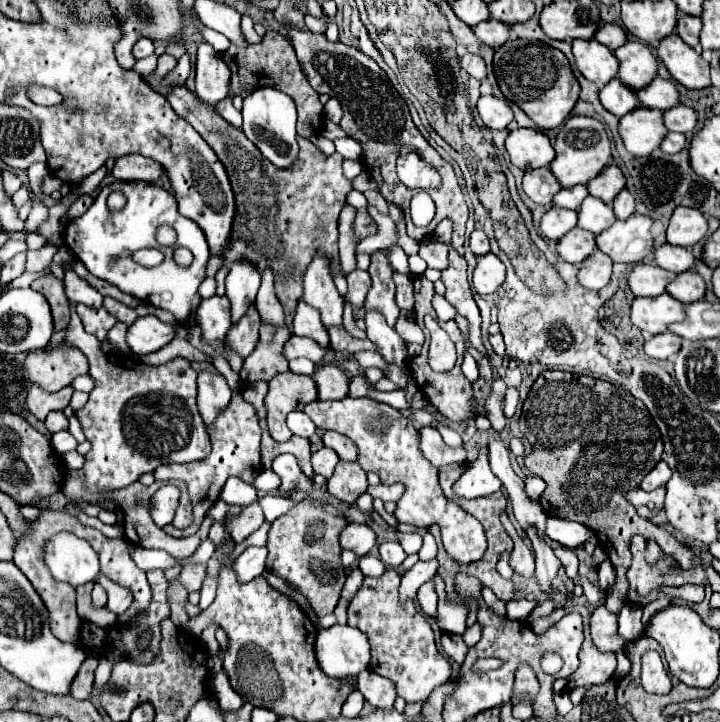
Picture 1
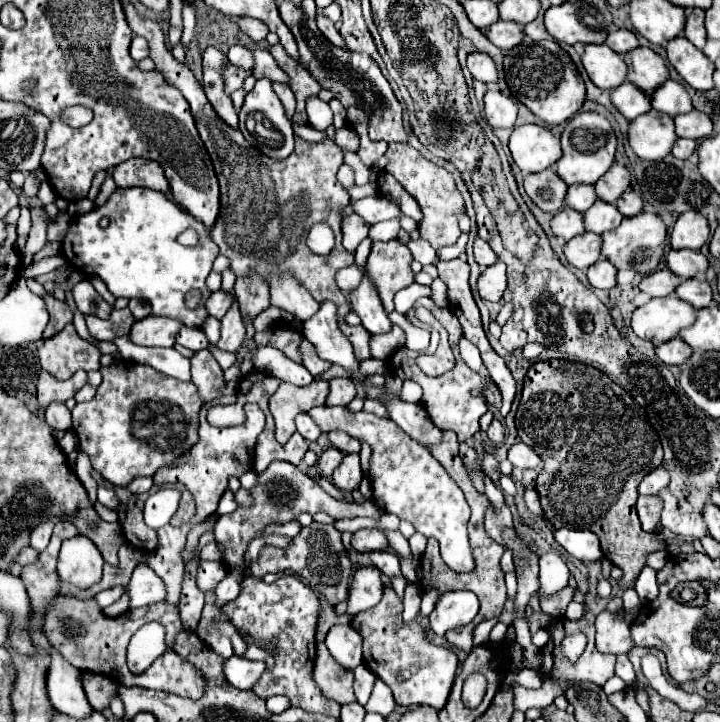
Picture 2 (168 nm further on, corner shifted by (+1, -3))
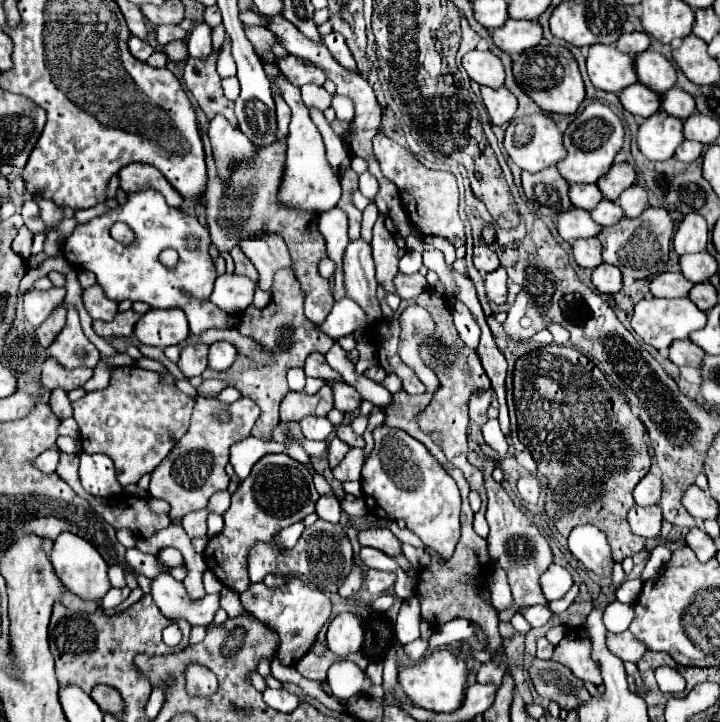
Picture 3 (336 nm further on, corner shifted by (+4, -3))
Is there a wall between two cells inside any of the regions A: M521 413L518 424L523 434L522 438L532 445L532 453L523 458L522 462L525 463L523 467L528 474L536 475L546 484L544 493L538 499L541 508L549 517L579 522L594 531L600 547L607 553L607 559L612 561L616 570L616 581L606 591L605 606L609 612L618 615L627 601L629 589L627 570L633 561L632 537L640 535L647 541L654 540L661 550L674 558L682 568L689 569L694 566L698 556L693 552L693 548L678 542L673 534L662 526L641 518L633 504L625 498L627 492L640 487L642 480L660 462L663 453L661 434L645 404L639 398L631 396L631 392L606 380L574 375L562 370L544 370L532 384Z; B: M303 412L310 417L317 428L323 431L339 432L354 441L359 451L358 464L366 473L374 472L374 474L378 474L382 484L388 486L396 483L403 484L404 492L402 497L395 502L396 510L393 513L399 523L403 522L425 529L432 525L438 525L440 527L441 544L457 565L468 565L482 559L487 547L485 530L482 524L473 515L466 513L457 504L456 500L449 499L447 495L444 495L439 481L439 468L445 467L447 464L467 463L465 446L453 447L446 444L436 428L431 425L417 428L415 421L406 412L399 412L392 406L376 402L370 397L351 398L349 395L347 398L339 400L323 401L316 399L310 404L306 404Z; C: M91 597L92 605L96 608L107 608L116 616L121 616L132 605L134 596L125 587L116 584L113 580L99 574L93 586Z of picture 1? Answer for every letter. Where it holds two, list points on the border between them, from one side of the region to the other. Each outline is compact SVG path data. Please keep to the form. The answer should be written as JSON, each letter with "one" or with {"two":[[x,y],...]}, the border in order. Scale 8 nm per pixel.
{"A":"one","B":{"two":[[418,428],[418,445],[421,453],[438,469]]},"C":{"two":[[96,582],[106,590],[105,605]]}}

